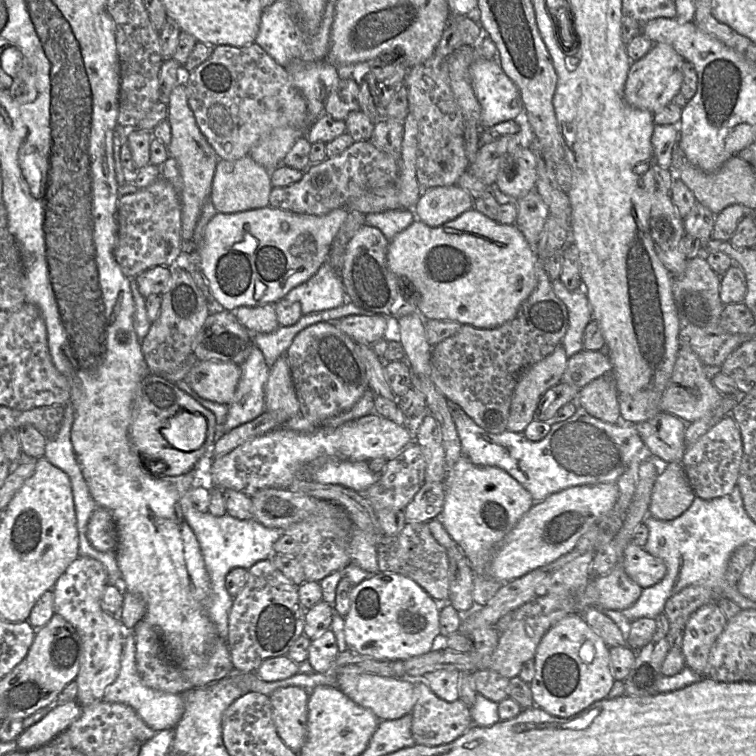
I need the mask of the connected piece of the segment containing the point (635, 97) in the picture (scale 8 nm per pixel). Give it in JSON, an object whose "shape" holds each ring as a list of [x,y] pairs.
{"shape":[[[655,43],[651,50],[640,60],[632,62],[624,87],[625,101],[632,107],[659,111],[680,92],[683,83],[682,66],[685,60],[669,44]]]}

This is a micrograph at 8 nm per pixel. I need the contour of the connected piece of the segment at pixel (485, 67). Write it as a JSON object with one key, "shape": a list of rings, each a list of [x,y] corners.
{"shape":[[[477,58],[469,68],[471,84],[481,107],[479,124],[489,128],[515,120],[524,112],[521,93],[497,59]]]}

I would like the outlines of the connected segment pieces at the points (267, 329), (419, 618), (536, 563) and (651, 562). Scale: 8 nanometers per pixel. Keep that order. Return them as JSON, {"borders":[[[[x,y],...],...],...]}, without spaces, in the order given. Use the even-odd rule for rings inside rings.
{"borders":[[[[241,306],[234,311],[239,322],[251,333],[270,333],[279,327],[275,306]]],[[[393,572],[373,574],[351,594],[351,605],[345,619],[345,640],[349,650],[378,661],[406,660],[431,650],[443,649],[440,644],[441,605],[412,579]]],[[[600,483],[570,487],[535,502],[496,548],[489,564],[489,575],[507,583],[574,550],[581,535],[613,509],[618,496],[616,483]]],[[[634,541],[626,546],[622,563],[626,574],[642,589],[661,581],[667,571],[660,558],[652,556]]]]}

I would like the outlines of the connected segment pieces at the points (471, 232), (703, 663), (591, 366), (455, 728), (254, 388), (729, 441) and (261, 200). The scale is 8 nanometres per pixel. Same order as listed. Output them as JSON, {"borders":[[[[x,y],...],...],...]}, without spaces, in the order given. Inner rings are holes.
{"borders":[[[[470,209],[461,214],[456,219],[449,221],[438,227],[430,227],[415,219],[415,221],[409,225],[406,229],[399,232],[389,241],[387,250],[387,264],[389,269],[396,275],[409,280],[416,292],[411,288],[406,287],[411,297],[415,298],[418,313],[425,319],[436,319],[436,320],[454,320],[462,325],[470,325],[479,329],[493,329],[497,328],[508,321],[512,320],[520,307],[520,305],[529,297],[536,285],[536,275],[534,265],[536,263],[536,250],[535,247],[530,245],[525,239],[522,232],[519,230],[516,224],[505,225],[497,221],[493,221],[478,212],[475,209]]],[[[716,603],[703,605],[689,617],[683,629],[681,646],[686,667],[702,677],[706,676],[711,647],[727,622]]],[[[603,347],[600,350],[582,350],[569,357],[561,382],[582,388],[597,377],[612,371],[607,349]]],[[[415,681],[416,703],[412,710],[412,735],[416,745],[449,744],[474,725],[470,709],[460,700],[447,702],[439,698],[423,681]]],[[[256,345],[240,366],[241,377],[229,404],[227,419],[219,426],[218,435],[252,421],[265,410],[265,385],[271,367]]],[[[729,414],[686,448],[682,466],[695,495],[710,500],[731,493],[737,486],[742,457],[742,436],[735,419]]],[[[250,155],[234,161],[219,159],[213,177],[210,198],[218,212],[243,212],[269,206],[272,188],[271,172],[256,163]]]]}

